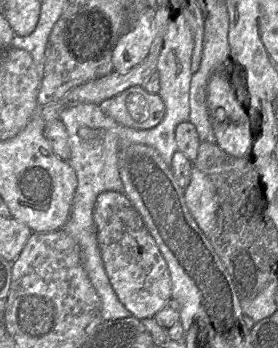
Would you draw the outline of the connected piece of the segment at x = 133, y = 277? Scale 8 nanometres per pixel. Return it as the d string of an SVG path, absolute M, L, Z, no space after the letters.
M104 191L96 198L93 219L104 268L118 299L139 320L154 316L171 298L171 278L140 214L124 192Z

